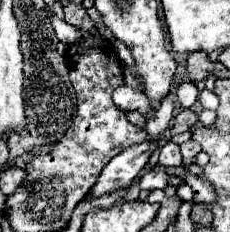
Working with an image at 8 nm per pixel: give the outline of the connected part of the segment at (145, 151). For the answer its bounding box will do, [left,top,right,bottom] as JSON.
[86,142,158,198]

